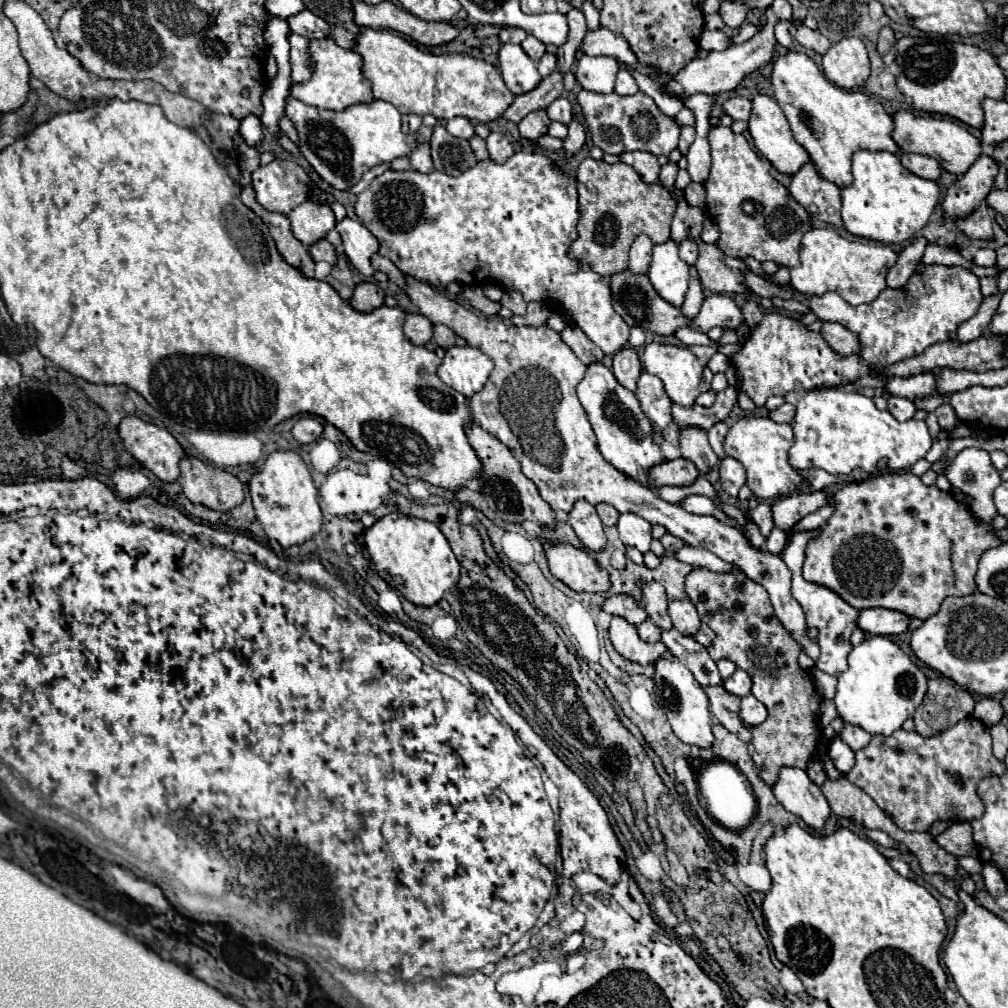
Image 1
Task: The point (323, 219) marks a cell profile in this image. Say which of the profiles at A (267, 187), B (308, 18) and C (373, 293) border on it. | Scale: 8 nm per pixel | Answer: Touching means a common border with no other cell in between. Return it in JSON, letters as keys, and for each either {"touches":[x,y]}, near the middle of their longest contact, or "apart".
{"A":{"touches":[298,205]},"B":"apart","C":"apart"}

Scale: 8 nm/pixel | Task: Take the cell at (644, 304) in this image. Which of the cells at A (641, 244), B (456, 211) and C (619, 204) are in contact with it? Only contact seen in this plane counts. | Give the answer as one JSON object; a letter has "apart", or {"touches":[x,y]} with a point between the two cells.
{"A":{"touches":[636,273]},"B":{"touches":[613,306]},"C":{"touches":[619,272]}}

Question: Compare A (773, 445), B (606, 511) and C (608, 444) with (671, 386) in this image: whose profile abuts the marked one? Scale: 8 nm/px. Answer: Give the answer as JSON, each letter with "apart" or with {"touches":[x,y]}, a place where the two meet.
{"A":"apart","B":"apart","C":"apart"}

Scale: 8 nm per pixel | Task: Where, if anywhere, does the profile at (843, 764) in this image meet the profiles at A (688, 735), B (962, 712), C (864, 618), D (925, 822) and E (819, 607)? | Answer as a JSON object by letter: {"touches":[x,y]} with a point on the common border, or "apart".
{"A":"apart","B":"apart","C":"apart","D":{"touches":[854,764]},"E":"apart"}

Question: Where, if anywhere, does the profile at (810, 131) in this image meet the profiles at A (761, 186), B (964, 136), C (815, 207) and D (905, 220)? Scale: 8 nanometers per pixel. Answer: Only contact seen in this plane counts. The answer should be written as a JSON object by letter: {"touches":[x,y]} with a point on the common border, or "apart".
{"A":"apart","B":{"touches":[893,136]},"C":{"touches":[824,177]},"D":{"touches":[869,151]}}

